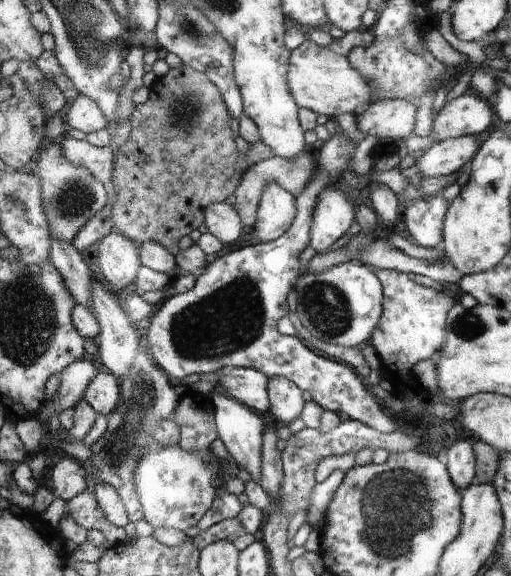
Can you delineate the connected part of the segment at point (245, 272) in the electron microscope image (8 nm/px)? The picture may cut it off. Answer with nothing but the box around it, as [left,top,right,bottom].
[147,133,399,431]

